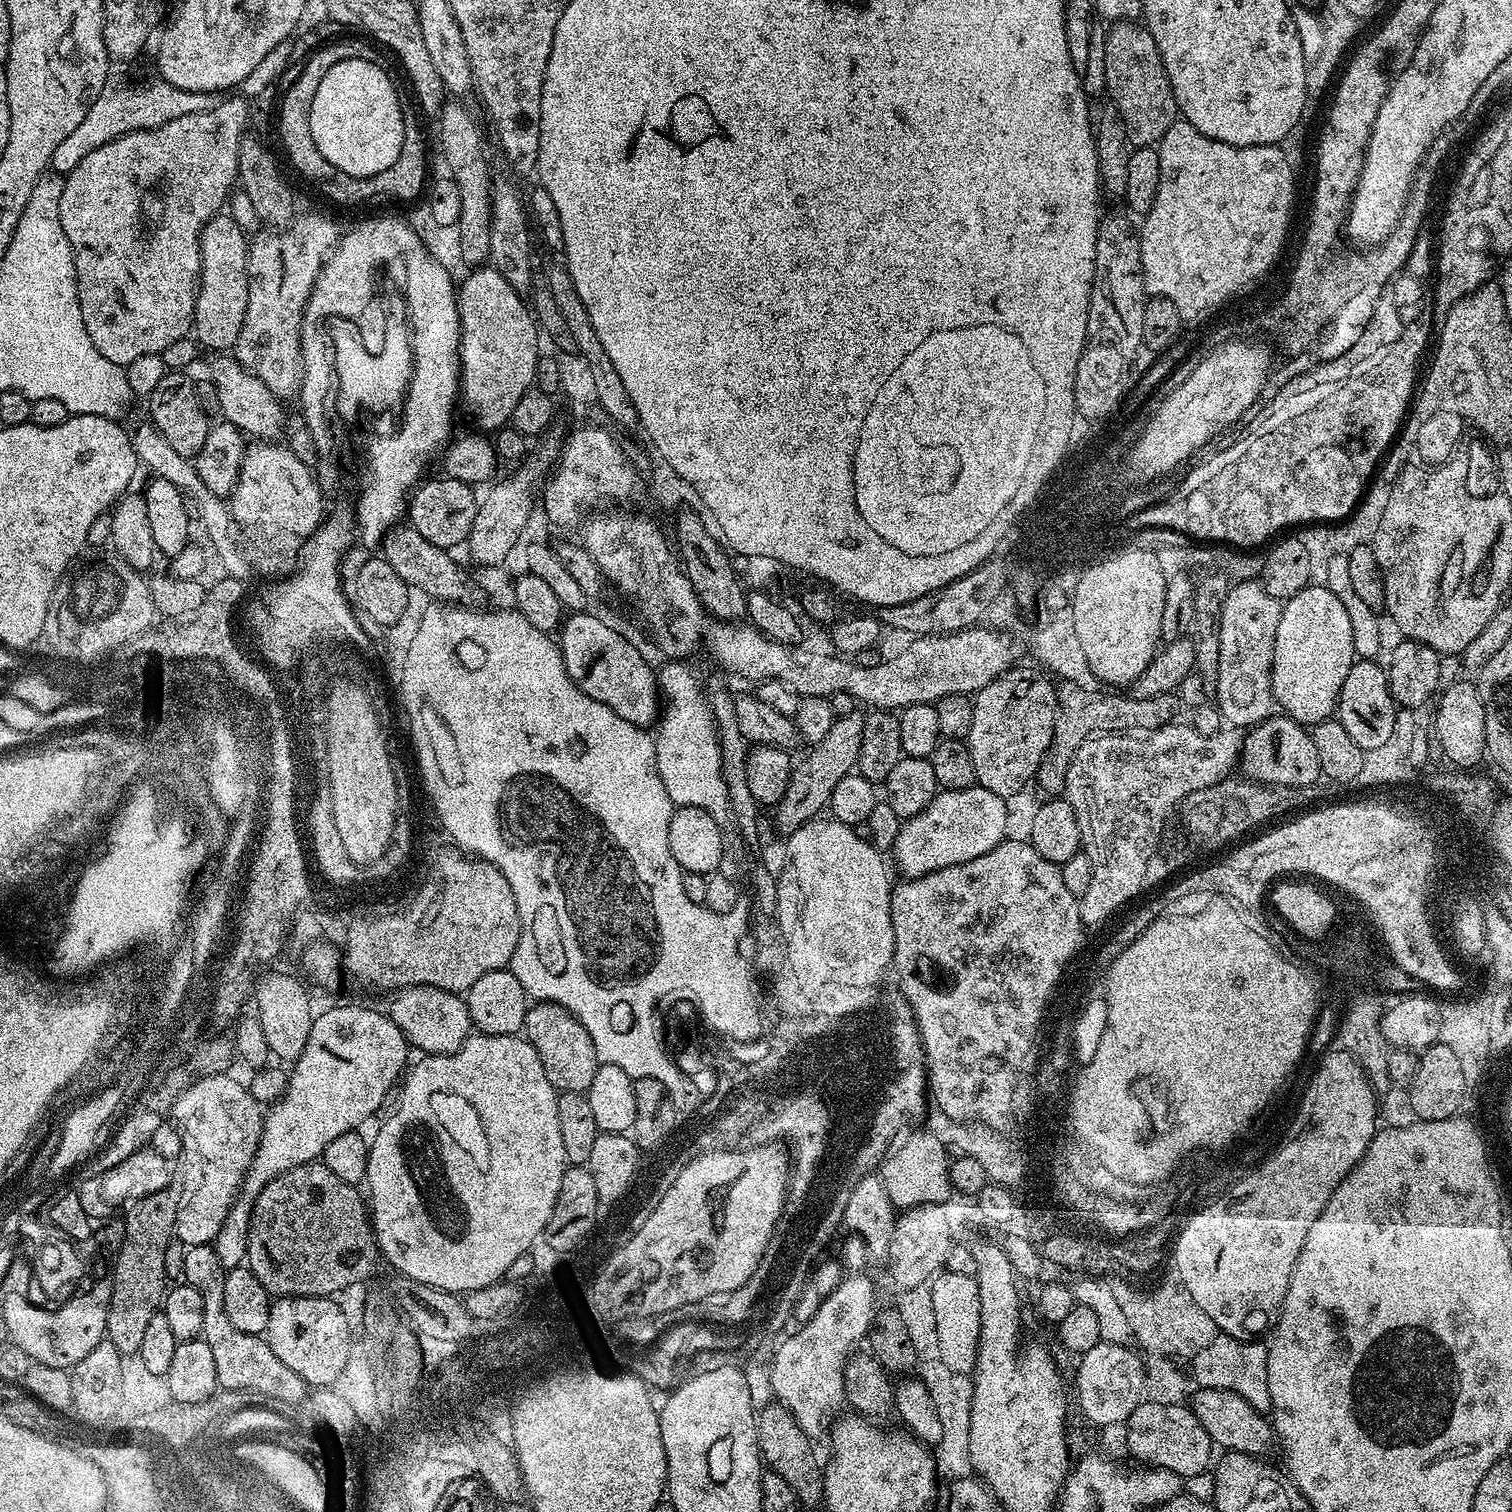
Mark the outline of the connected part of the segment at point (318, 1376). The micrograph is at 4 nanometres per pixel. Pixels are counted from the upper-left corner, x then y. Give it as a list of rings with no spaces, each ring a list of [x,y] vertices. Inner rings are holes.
[[[282,1296],[272,1300],[266,1339],[276,1350],[276,1357],[285,1366],[290,1366],[308,1386],[332,1384],[340,1378],[346,1358],[349,1356],[354,1335],[348,1316],[327,1296]]]

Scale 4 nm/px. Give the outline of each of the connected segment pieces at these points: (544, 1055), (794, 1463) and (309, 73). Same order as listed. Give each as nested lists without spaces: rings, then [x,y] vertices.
[[[533,1003],[524,1019],[522,1035],[531,1042],[534,1050],[538,1050],[538,1058],[542,1058],[542,1066],[546,1070],[546,1078],[550,1078],[557,1093],[587,1093],[590,1082],[594,1082],[598,1061],[594,1042],[590,1034],[586,1034],[586,1026],[582,1026],[582,1022],[574,1018],[574,1014],[557,1004]]]
[[[779,1402],[770,1403],[772,1404],[757,1413],[760,1457],[771,1471],[789,1483],[806,1508],[812,1508],[816,1504],[818,1506],[824,1496],[823,1465],[821,1461],[818,1462],[813,1441],[797,1426],[796,1419],[787,1407]]]
[[[347,38],[333,39],[323,46],[316,48],[306,60],[303,61],[302,69],[296,76],[296,81],[284,92],[284,97],[280,100],[280,116],[278,123],[283,127],[283,135],[279,143],[284,146],[284,152],[288,155],[288,160],[305,176],[308,180],[317,180],[323,182],[334,174],[330,162],[322,158],[322,153],[318,151],[318,146],[314,146],[314,137],[310,134],[310,106],[314,106],[314,94],[318,94],[318,85],[322,78],[334,66],[343,60],[349,60],[357,56],[363,60],[376,60],[378,54],[371,48],[373,45],[367,39],[364,40],[346,40]]]

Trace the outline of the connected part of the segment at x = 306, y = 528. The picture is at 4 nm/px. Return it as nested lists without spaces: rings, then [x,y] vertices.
[[[258,440],[245,449],[243,466],[228,500],[229,512],[241,535],[252,546],[300,548],[303,540],[323,523],[325,499],[309,464],[278,444]]]

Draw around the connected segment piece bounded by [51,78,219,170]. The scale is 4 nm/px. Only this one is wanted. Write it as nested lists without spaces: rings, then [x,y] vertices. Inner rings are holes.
[[[153,78],[149,84],[115,84],[104,85],[98,98],[86,110],[86,118],[66,137],[66,142],[58,150],[54,150],[51,167],[56,170],[71,170],[94,150],[97,144],[105,144],[125,136],[128,132],[137,132],[146,128],[161,128],[174,118],[186,118],[186,114],[202,114],[214,110],[219,105],[218,92],[195,92],[182,90],[178,86],[168,84],[162,79]]]

